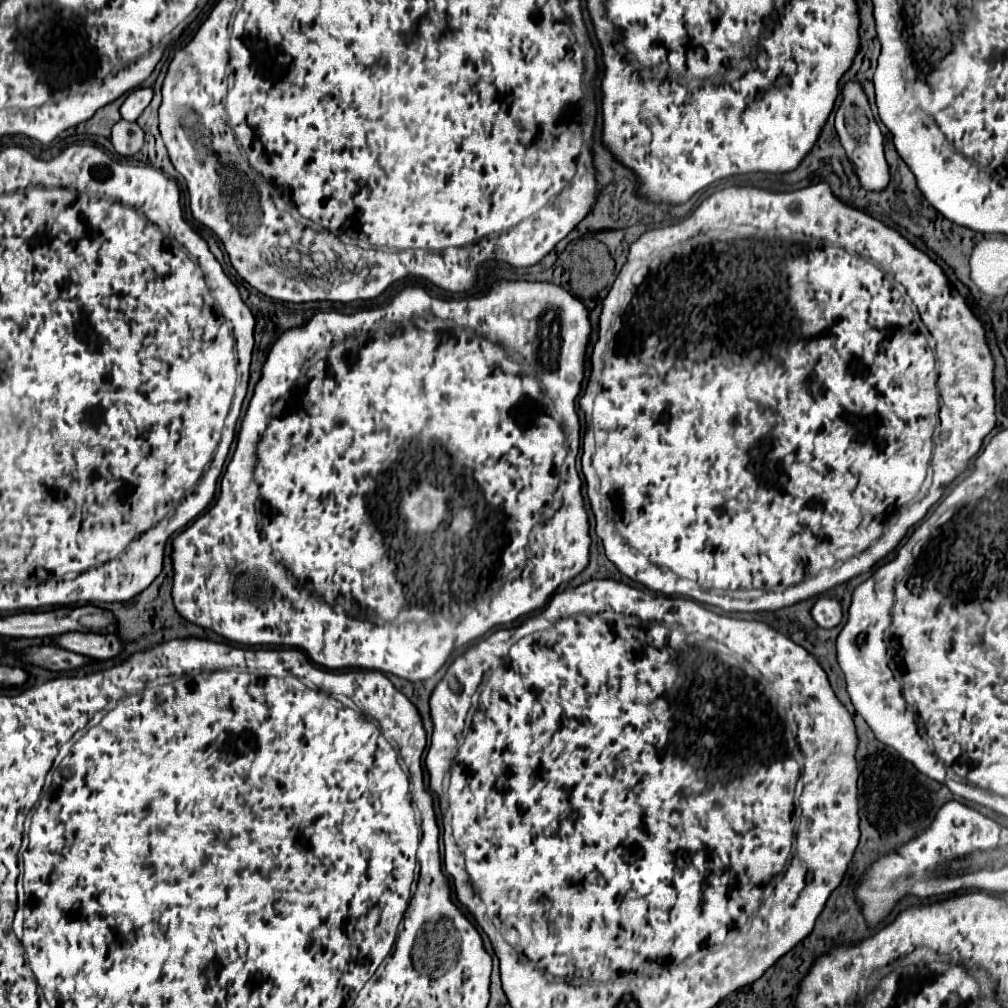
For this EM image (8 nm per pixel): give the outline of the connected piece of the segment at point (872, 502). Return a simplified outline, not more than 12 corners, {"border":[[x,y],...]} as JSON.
{"border":[[716,191],[602,305],[581,467],[650,591],[866,573],[996,425],[838,201]]}

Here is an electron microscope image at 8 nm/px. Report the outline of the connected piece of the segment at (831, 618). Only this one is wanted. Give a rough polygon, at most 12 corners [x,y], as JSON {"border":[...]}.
{"border":[[820,597],[812,607],[812,619],[832,629],[842,621],[842,605]]}

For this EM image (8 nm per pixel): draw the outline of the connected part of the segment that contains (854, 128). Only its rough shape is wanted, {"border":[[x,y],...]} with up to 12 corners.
{"border":[[852,81],[836,131],[860,185],[890,183],[882,133],[862,87]]}

